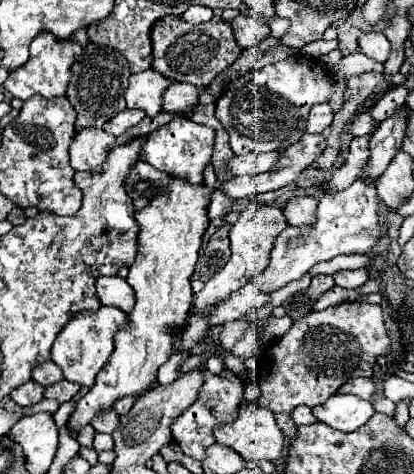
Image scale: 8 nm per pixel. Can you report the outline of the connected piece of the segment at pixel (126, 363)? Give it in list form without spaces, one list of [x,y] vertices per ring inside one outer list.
[[[175,178],[169,184],[169,190],[159,194],[149,202],[147,208],[135,214],[139,222],[139,248],[137,258],[129,266],[127,282],[135,290],[137,302],[129,312],[131,326],[117,332],[115,336],[115,352],[111,354],[105,368],[97,374],[93,388],[77,402],[75,412],[67,420],[69,434],[79,434],[83,426],[91,424],[93,416],[113,410],[113,404],[125,396],[139,398],[143,392],[149,392],[157,386],[157,370],[165,360],[169,360],[173,352],[175,340],[179,334],[175,328],[185,328],[191,304],[191,276],[195,270],[195,262],[199,258],[201,236],[209,226],[207,204],[211,198],[211,190],[205,184],[191,186],[181,178]]]

